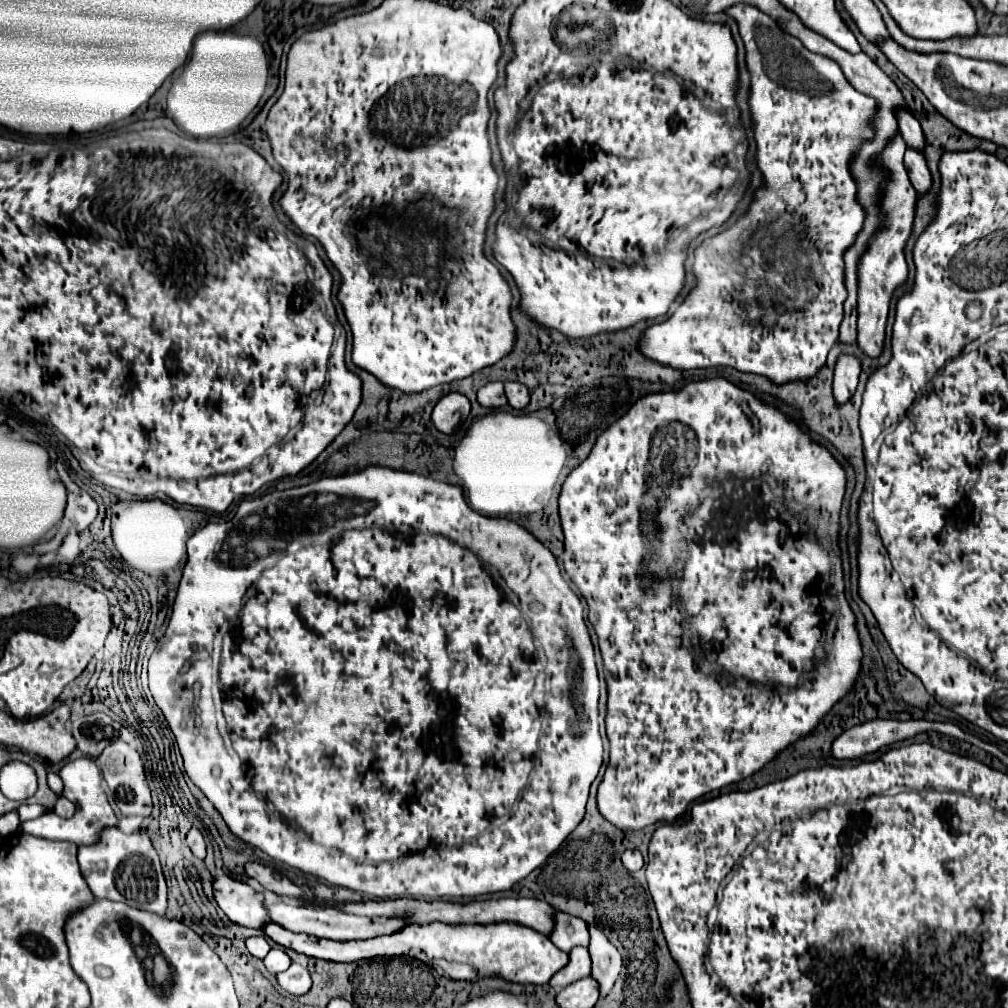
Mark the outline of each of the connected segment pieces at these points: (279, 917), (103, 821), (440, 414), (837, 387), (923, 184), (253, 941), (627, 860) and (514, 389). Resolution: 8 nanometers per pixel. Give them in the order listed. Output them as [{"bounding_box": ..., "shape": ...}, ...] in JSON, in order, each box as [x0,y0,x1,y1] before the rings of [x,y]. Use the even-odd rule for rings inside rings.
[{"bounding_box":[264,897,404,941],"shape":[[[266,897],[264,907],[268,909],[270,921],[274,921],[276,925],[280,925],[292,933],[308,933],[308,935],[324,937],[324,939],[332,939],[332,941],[374,939],[374,937],[382,937],[388,933],[396,933],[396,929],[404,929],[404,921],[392,921],[392,917],[360,917],[360,915],[350,915],[350,913],[316,911],[316,909],[298,907],[292,901],[282,901],[276,897],[272,897],[272,901]]]},{"bounding_box":[20,757,118,845],"shape":[[[82,757],[76,761],[66,763],[60,769],[60,777],[64,781],[64,797],[76,803],[76,813],[70,819],[62,819],[58,815],[42,815],[34,821],[26,821],[20,825],[20,831],[32,833],[36,837],[44,839],[58,839],[58,841],[72,841],[76,845],[92,845],[98,839],[98,833],[104,829],[104,825],[118,825],[118,819],[106,799],[106,793],[102,789],[102,775],[94,759]]]},{"bounding_box":[432,393,470,433],"shape":[[[462,393],[444,395],[432,411],[432,423],[442,433],[452,433],[460,421],[464,421],[470,413],[470,401]]]},{"bounding_box":[834,355,860,403],"shape":[[[842,355],[834,367],[834,397],[838,403],[844,403],[852,397],[858,377],[860,377],[860,359],[854,355]]]},{"bounding_box":[904,149,932,193],"shape":[[[906,149],[906,153],[904,153],[904,165],[906,165],[906,171],[910,175],[910,181],[912,181],[914,189],[918,193],[928,191],[932,179],[930,179],[930,171],[926,167],[924,155],[918,149]]]},{"bounding_box":[246,935,272,959],"shape":[[[264,935],[246,939],[246,947],[248,947],[248,951],[250,951],[254,957],[258,957],[258,959],[264,959],[264,957],[268,955],[268,951],[272,949],[270,943],[268,943],[268,939],[266,939]]]},{"bounding_box":[622,851,644,873],"shape":[[[624,851],[622,853],[622,863],[630,873],[636,873],[642,869],[644,861],[642,861],[642,853],[640,851]]]},{"bounding_box":[506,381,530,409],"shape":[[[516,381],[506,383],[506,397],[508,397],[508,403],[514,409],[524,409],[528,405],[528,401],[530,401],[528,389],[522,383],[516,383]]]}]

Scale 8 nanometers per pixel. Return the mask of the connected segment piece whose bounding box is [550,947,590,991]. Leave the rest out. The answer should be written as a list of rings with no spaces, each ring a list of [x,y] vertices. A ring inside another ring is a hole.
[[[576,947],[568,953],[568,965],[564,969],[560,969],[552,979],[550,979],[550,985],[560,991],[564,989],[566,985],[590,975],[590,955],[588,955],[588,949],[586,947]]]

